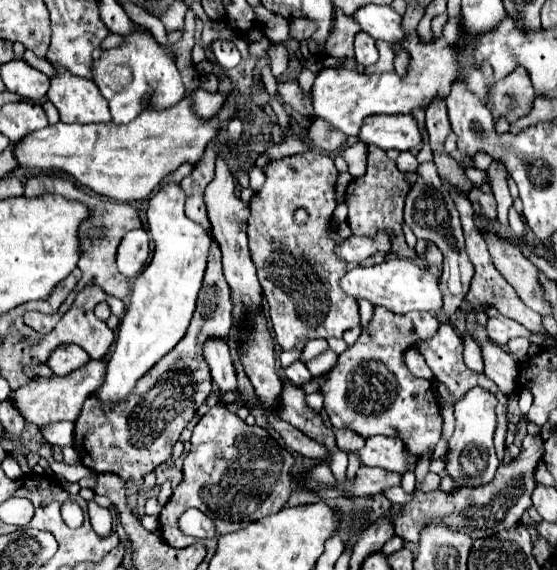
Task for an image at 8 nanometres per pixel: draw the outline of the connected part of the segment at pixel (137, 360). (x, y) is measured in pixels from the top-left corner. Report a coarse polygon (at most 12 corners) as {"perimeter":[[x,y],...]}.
{"perimeter":[[185,192],[149,200],[155,254],[131,284],[107,378],[117,404],[191,322],[211,238]]}

